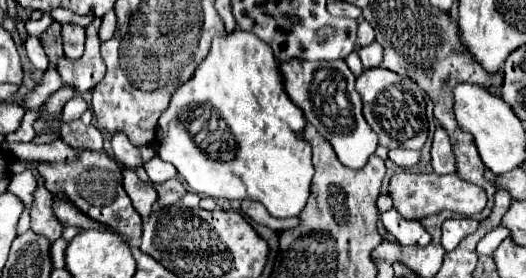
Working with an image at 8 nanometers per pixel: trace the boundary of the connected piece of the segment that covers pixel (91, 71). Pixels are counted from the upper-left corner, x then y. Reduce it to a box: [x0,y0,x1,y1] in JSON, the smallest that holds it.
[57,25,106,93]

